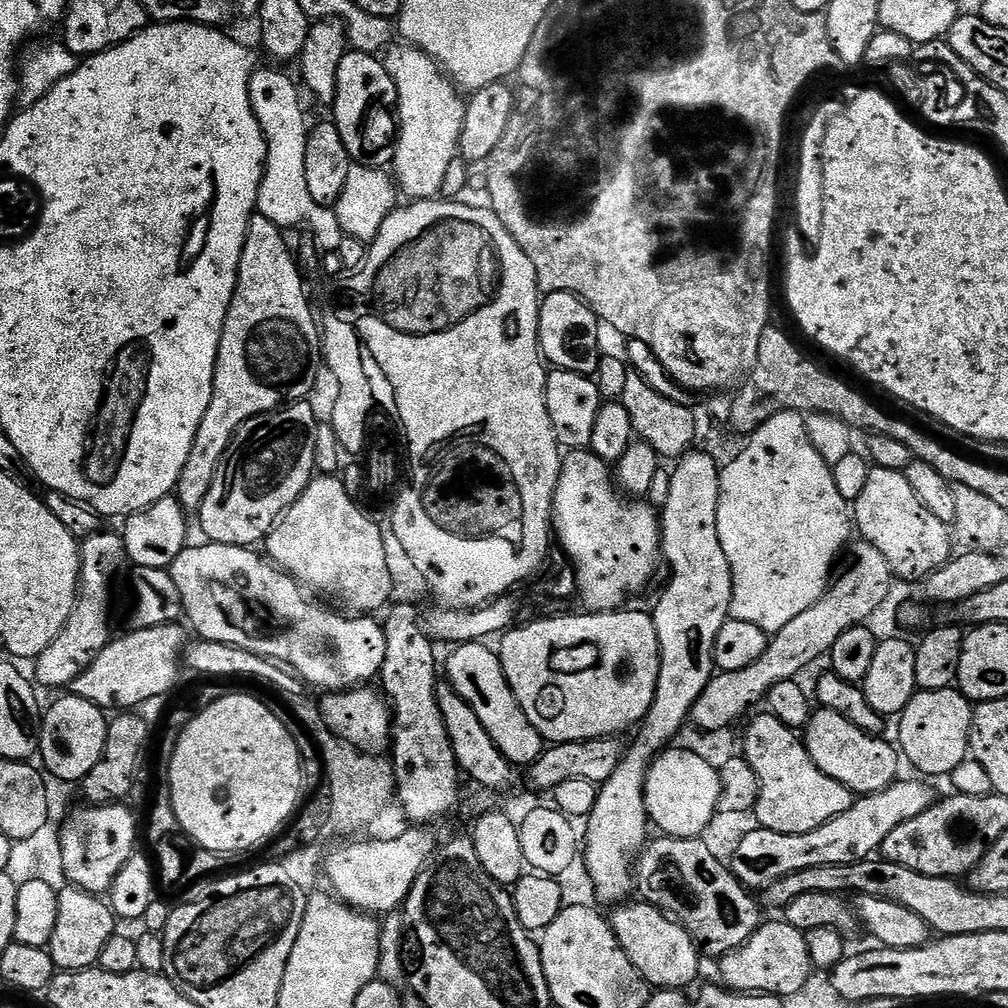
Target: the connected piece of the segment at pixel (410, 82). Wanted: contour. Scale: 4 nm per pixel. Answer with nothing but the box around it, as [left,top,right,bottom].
[383,46,466,201]

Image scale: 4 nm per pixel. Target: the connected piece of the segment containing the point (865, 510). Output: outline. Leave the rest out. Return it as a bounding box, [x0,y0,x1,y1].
[854,467,954,581]

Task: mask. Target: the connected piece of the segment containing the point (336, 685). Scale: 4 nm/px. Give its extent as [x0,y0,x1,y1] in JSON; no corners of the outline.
[170,543,386,694]

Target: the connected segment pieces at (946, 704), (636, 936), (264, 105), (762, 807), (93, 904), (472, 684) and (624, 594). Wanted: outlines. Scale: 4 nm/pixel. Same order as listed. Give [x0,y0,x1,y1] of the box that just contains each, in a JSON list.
[[898,687,973,777],[611,902,701,990],[251,72,345,253],[742,716,854,834],[50,886,118,972],[447,642,546,766],[552,450,662,613]]

